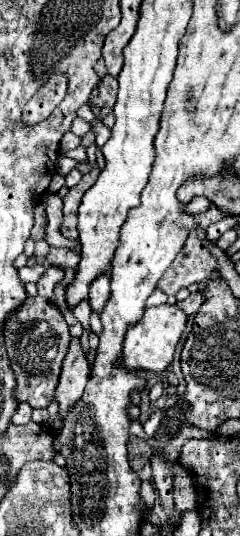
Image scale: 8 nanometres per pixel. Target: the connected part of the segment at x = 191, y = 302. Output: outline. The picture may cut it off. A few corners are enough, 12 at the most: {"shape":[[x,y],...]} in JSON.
{"shape":[[192,292],[184,302],[176,302],[186,314],[196,314],[204,296]]}

